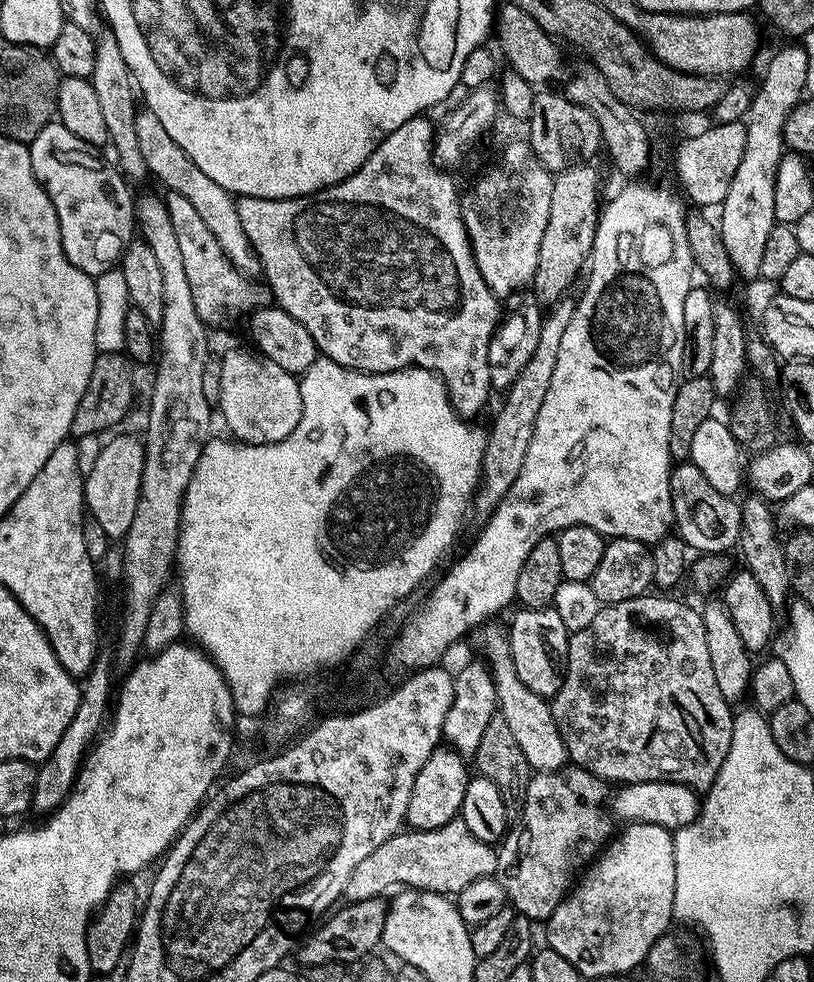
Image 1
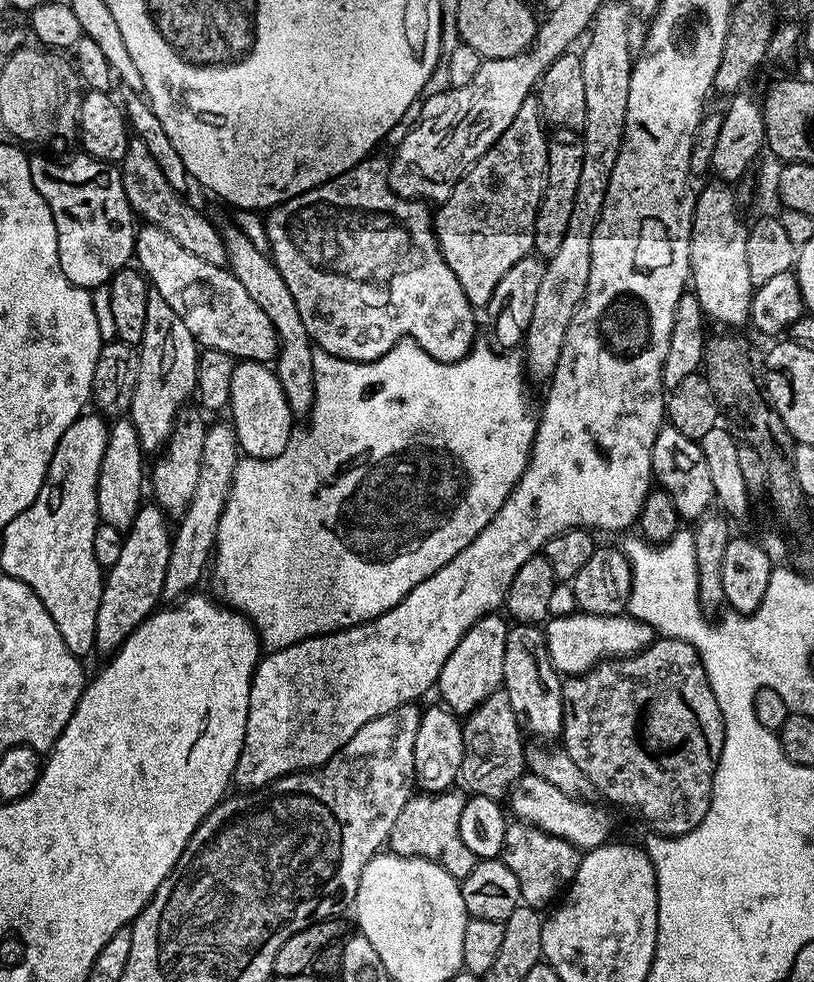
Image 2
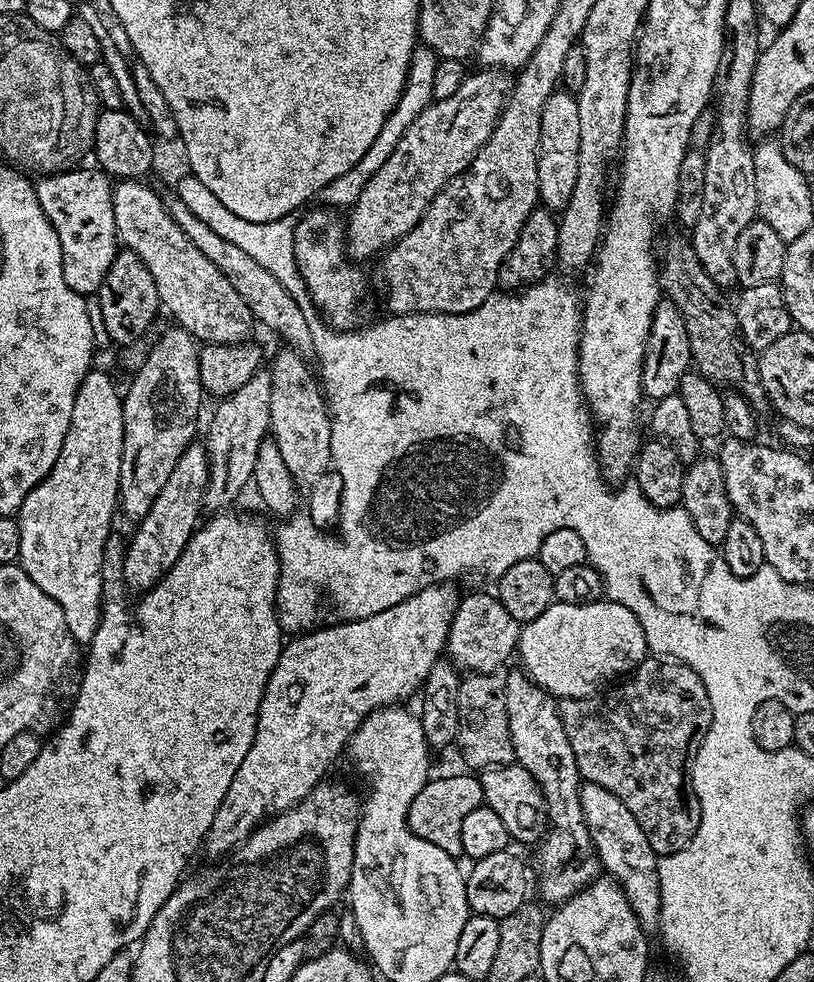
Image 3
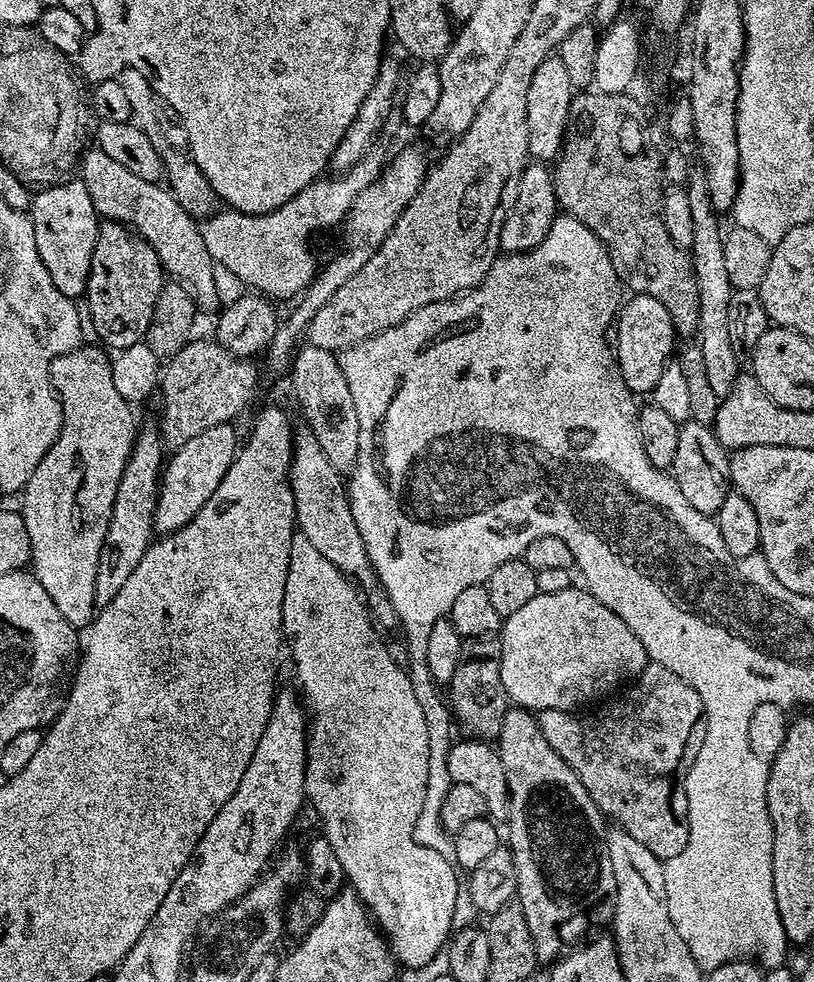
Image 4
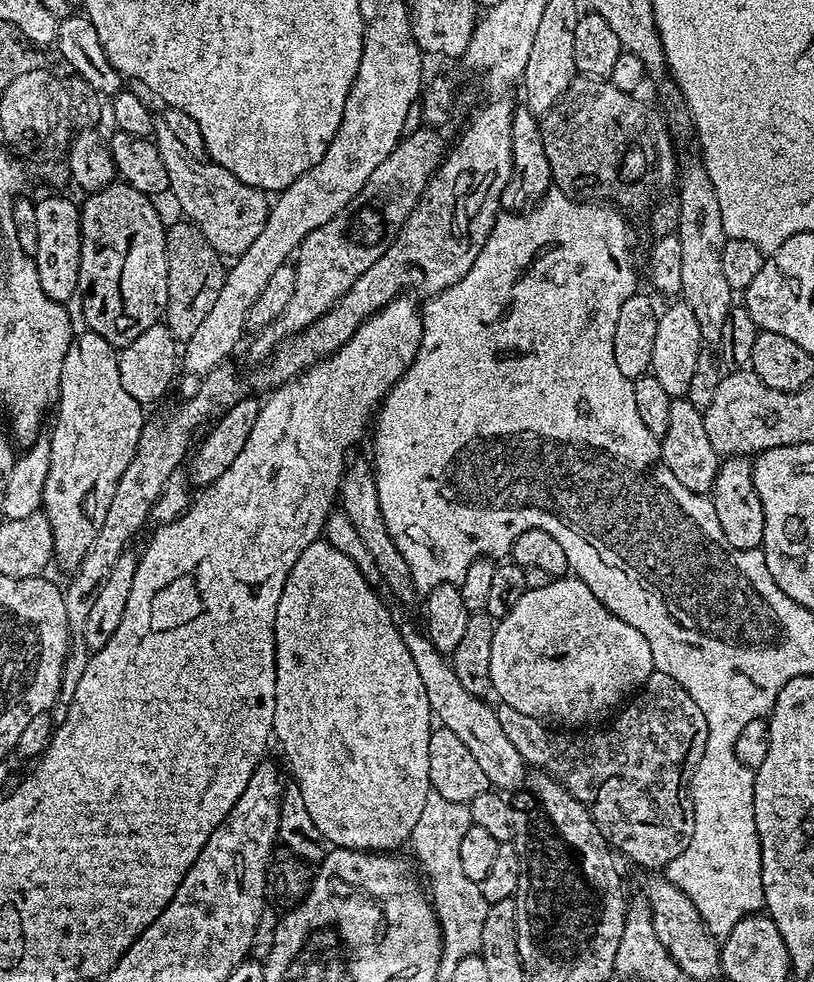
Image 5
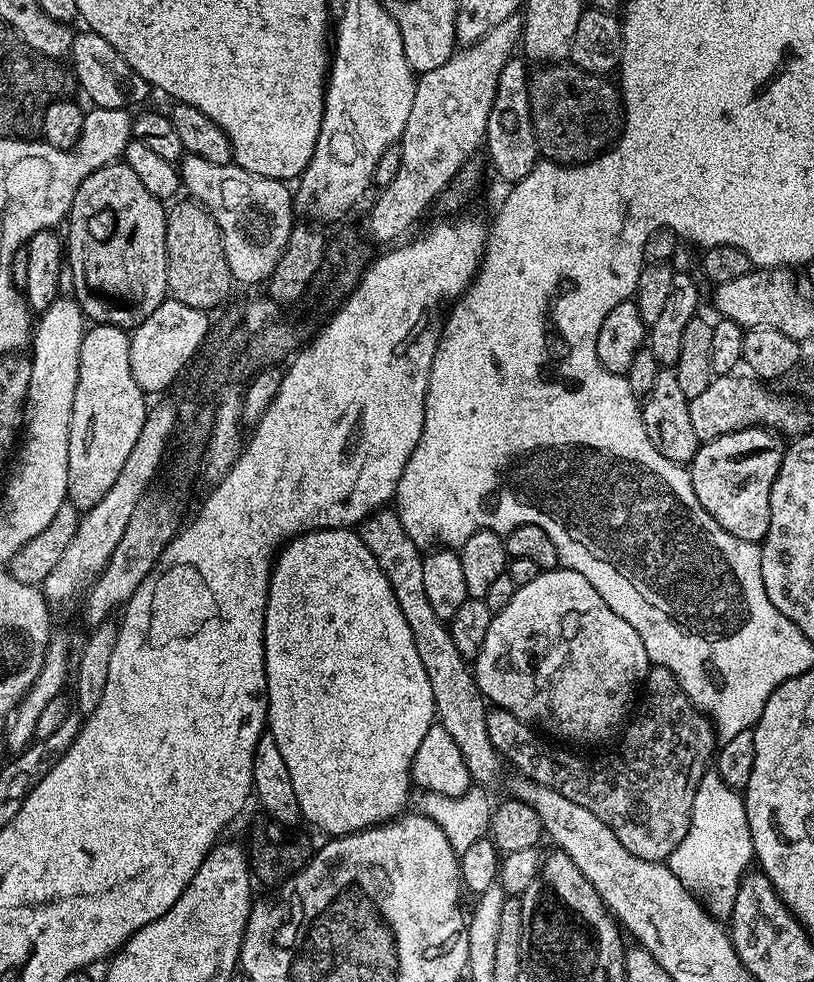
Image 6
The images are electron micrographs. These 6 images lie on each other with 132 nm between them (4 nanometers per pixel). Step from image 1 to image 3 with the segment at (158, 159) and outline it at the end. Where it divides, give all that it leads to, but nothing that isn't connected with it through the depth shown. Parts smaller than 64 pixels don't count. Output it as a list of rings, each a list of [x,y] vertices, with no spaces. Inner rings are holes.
[[[282,348],[270,365],[270,436],[282,453],[303,503],[308,503],[306,514],[319,528],[328,530],[331,524],[333,527],[340,519],[342,478],[335,470],[330,470],[333,467],[330,446],[332,417],[328,411],[326,393],[313,365],[308,365],[304,361],[307,359],[295,348]]]

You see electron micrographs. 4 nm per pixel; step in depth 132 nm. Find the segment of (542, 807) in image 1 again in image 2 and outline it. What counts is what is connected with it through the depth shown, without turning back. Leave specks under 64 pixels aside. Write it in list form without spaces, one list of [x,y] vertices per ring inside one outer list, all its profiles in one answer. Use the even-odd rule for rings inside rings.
[[[512,822],[506,830],[502,859],[518,878],[521,901],[537,910],[544,910],[571,884],[580,865],[581,855],[581,849],[562,838],[551,836],[532,824]]]

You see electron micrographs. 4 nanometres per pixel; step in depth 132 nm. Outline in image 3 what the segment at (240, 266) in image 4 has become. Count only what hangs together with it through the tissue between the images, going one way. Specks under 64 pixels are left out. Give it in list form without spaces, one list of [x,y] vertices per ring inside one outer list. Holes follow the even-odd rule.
[[[416,47],[410,60],[408,81],[402,90],[400,101],[396,103],[394,110],[386,118],[386,122],[382,122],[382,130],[378,130],[378,138],[374,138],[374,146],[370,146],[370,150],[366,150],[366,154],[362,154],[360,161],[354,166],[350,166],[350,170],[346,170],[346,174],[342,174],[342,178],[334,178],[334,182],[330,182],[324,189],[322,200],[328,203],[325,205],[345,204],[345,206],[351,206],[355,204],[358,194],[362,194],[366,182],[370,182],[370,178],[374,178],[374,174],[378,174],[378,170],[382,170],[386,158],[390,158],[390,154],[394,154],[394,146],[398,146],[398,142],[402,142],[402,134],[406,134],[406,130],[410,130],[414,118],[418,118],[418,114],[422,114],[422,110],[426,110],[428,105],[433,103],[434,72],[440,61],[440,57],[436,55],[433,48]],[[193,175],[182,178],[175,186],[174,194],[179,200],[186,202],[189,210],[197,218],[202,218],[202,222],[206,222],[210,230],[226,238],[226,242],[234,242],[234,246],[239,246],[244,253],[250,254],[250,258],[256,259],[269,274],[274,274],[274,278],[278,278],[278,282],[282,282],[282,286],[290,290],[290,298],[294,298],[294,302],[298,302],[301,306],[309,303],[308,289],[304,286],[304,279],[300,276],[294,258],[294,224],[291,219],[246,222],[246,218],[238,218],[238,214],[226,210],[226,206],[222,206],[222,202],[218,202],[218,198],[210,194],[210,189],[203,182],[198,182],[198,178]]]

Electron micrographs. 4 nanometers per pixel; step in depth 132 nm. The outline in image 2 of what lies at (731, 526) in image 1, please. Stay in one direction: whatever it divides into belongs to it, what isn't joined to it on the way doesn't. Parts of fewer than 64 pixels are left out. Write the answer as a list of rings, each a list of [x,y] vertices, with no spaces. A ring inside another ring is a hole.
[[[671,426],[660,429],[658,438],[652,447],[652,475],[655,483],[664,489],[664,492],[674,498],[674,506],[678,510],[681,521],[699,521],[701,516],[709,515],[716,495],[714,482],[710,482],[710,469],[706,463],[706,454],[702,454],[699,440],[686,438],[682,430]]]

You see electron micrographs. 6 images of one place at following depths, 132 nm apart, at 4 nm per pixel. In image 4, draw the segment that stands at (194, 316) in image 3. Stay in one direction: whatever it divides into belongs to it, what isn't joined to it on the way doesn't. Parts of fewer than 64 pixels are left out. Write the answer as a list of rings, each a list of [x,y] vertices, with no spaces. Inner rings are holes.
[[[99,146],[89,147],[83,153],[78,165],[78,176],[83,180],[86,190],[90,190],[90,200],[94,202],[97,217],[127,224],[144,240],[150,242],[165,273],[169,277],[183,278],[186,281],[197,309],[204,310],[215,306],[216,280],[212,277],[212,255],[210,250],[206,250],[206,242],[200,233],[197,217],[192,216],[179,204],[178,198],[171,190],[163,183],[146,182],[146,178],[137,178],[132,171],[126,170],[126,166],[121,166],[114,158],[110,158],[110,154],[106,154]]]

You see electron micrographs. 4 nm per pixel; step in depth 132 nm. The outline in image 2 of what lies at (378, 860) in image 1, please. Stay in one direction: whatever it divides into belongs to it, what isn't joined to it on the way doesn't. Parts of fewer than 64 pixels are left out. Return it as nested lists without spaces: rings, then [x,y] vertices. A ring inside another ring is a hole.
[[[453,786],[445,792],[420,792],[412,795],[402,806],[394,826],[390,826],[391,851],[399,856],[421,856],[437,861],[455,880],[464,880],[474,870],[477,859],[462,842],[462,806],[466,806],[468,796],[459,787]]]

